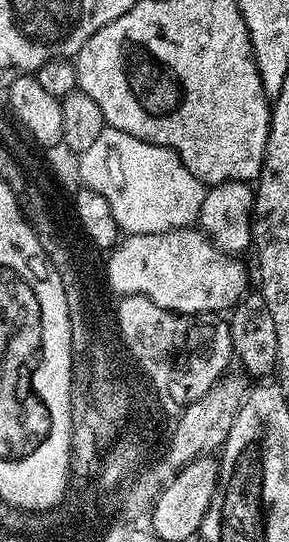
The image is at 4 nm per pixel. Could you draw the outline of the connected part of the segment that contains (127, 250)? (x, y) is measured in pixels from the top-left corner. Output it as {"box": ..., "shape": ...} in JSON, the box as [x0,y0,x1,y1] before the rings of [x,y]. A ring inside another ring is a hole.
{"box":[110,228,249,314],"shape":[[[198,228],[128,234],[110,251],[110,293],[115,296],[140,294],[172,314],[227,312],[249,290],[247,270],[239,261],[238,257],[216,248]]]}

